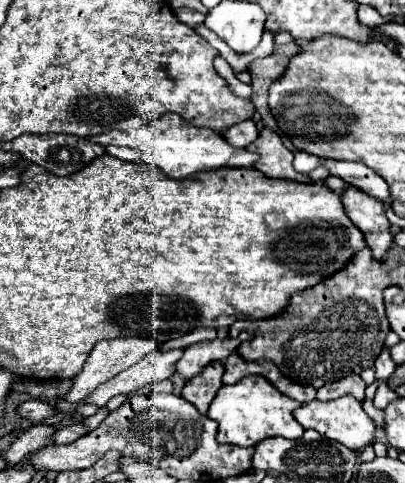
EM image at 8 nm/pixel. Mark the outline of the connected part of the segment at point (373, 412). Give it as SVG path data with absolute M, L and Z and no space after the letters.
M364 399L362 402L363 409L370 416L370 418L374 421L377 427L384 426L384 411L376 409L373 405L372 400Z

